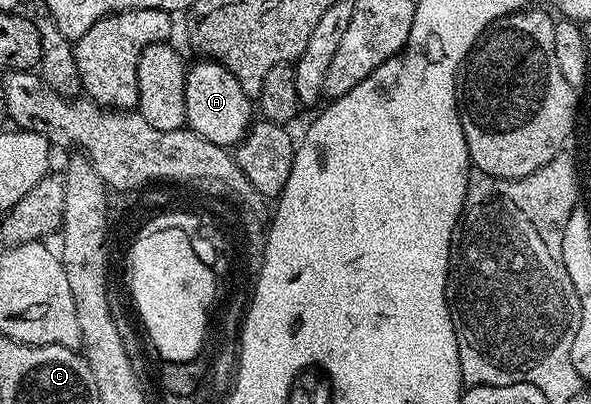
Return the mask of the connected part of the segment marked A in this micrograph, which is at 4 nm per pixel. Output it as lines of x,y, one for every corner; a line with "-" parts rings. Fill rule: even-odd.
197,59
197,62
188,66
185,74
185,102
187,103
187,115
185,123
203,139
207,139
216,145
236,147
245,134
255,117
255,109
251,104
250,94
243,91
239,79
227,71
218,61

